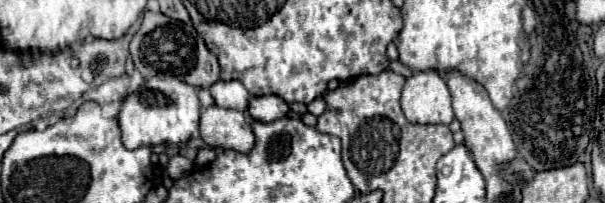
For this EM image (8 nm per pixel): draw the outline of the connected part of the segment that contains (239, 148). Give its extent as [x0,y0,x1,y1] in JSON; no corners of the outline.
[200,106,254,152]

